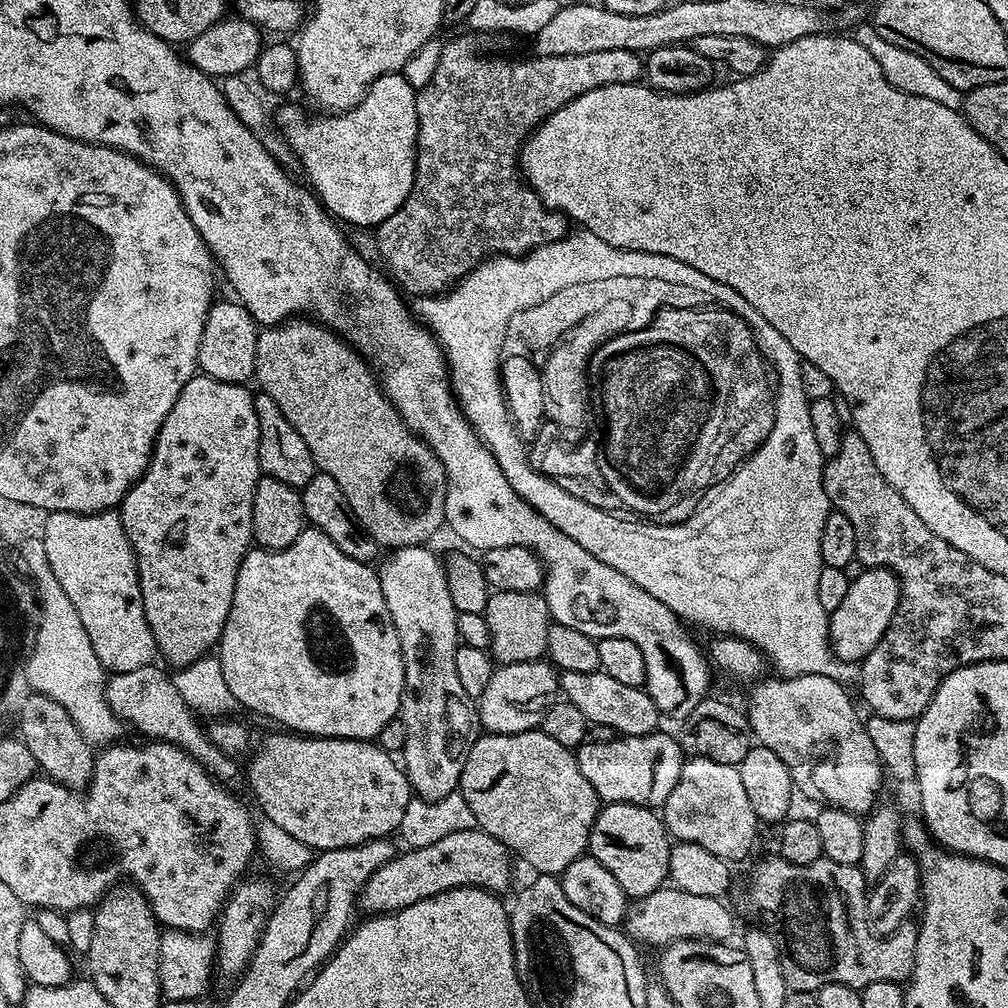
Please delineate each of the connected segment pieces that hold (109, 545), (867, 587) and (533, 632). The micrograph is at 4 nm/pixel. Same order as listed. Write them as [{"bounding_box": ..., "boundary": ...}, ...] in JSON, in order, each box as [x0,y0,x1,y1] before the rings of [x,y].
[{"bounding_box":[43,510,158,673],"boundary":[[[109,510],[87,514],[49,512],[43,541],[50,570],[54,570],[54,578],[58,578],[58,586],[66,590],[66,598],[74,602],[74,610],[78,610],[78,618],[82,618],[82,626],[86,626],[86,638],[90,638],[90,646],[94,646],[94,654],[98,654],[100,665],[109,673],[114,673],[138,670],[138,666],[153,663],[158,652],[156,639],[146,622],[140,579],[136,569],[136,556],[132,553],[132,547],[126,538],[126,530],[122,526],[119,511]]]},{"bounding_box":[828,568,900,661],"boundary":[[[864,568],[858,578],[851,580],[846,596],[828,618],[828,642],[832,653],[840,660],[863,661],[878,646],[882,634],[890,626],[900,601],[900,582],[889,568]]]},{"bounding_box":[483,591,550,665],"boundary":[[[493,591],[483,612],[486,626],[489,627],[490,655],[497,665],[517,664],[539,660],[547,653],[546,634],[550,617],[548,603],[539,591],[502,592]]]}]

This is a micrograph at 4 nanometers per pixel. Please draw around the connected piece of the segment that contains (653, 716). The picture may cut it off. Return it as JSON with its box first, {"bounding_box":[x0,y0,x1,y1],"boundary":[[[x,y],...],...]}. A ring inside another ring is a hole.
{"bounding_box":[560,672,662,736],"boundary":[[[560,672],[560,692],[563,699],[569,700],[589,722],[589,725],[610,726],[620,736],[648,736],[661,727],[662,714],[656,709],[655,702],[649,698],[644,688],[625,686],[610,678],[605,672],[578,674],[577,672]]]}

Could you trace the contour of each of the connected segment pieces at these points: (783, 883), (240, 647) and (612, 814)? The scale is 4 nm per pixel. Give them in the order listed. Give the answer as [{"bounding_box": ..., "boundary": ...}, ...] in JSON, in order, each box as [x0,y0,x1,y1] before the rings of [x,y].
[{"bounding_box":[752,858,917,994],"boundary":[[[773,858],[773,860],[764,860],[761,862],[756,870],[756,877],[753,878],[752,882],[754,884],[756,904],[761,908],[761,921],[759,920],[759,923],[763,925],[765,929],[779,934],[782,937],[782,940],[782,935],[784,935],[785,941],[783,940],[784,945],[780,961],[782,962],[782,970],[784,971],[784,977],[788,983],[788,987],[793,993],[809,992],[809,994],[815,994],[828,984],[841,984],[842,986],[850,986],[851,988],[859,990],[866,986],[870,986],[874,982],[894,982],[895,984],[903,985],[905,982],[911,980],[912,971],[914,970],[914,958],[916,957],[917,925],[915,923],[912,924],[912,922],[905,922],[905,924],[900,927],[900,930],[892,933],[891,936],[877,936],[868,923],[866,881],[864,879],[864,871],[857,865],[839,864],[833,860],[825,860],[822,858],[818,862],[810,862],[810,866],[794,866],[785,860]]]},{"bounding_box":[218,526,404,741],"boundary":[[[311,526],[290,546],[279,550],[256,546],[245,554],[218,655],[237,705],[269,716],[296,734],[371,741],[400,711],[404,659],[398,630],[386,610],[386,598],[382,598],[377,569],[342,554],[326,534]]]},{"bounding_box":[588,803,670,898],"boundary":[[[605,803],[590,830],[588,852],[614,874],[625,897],[639,898],[658,890],[669,879],[670,833],[651,808],[637,804]]]}]

